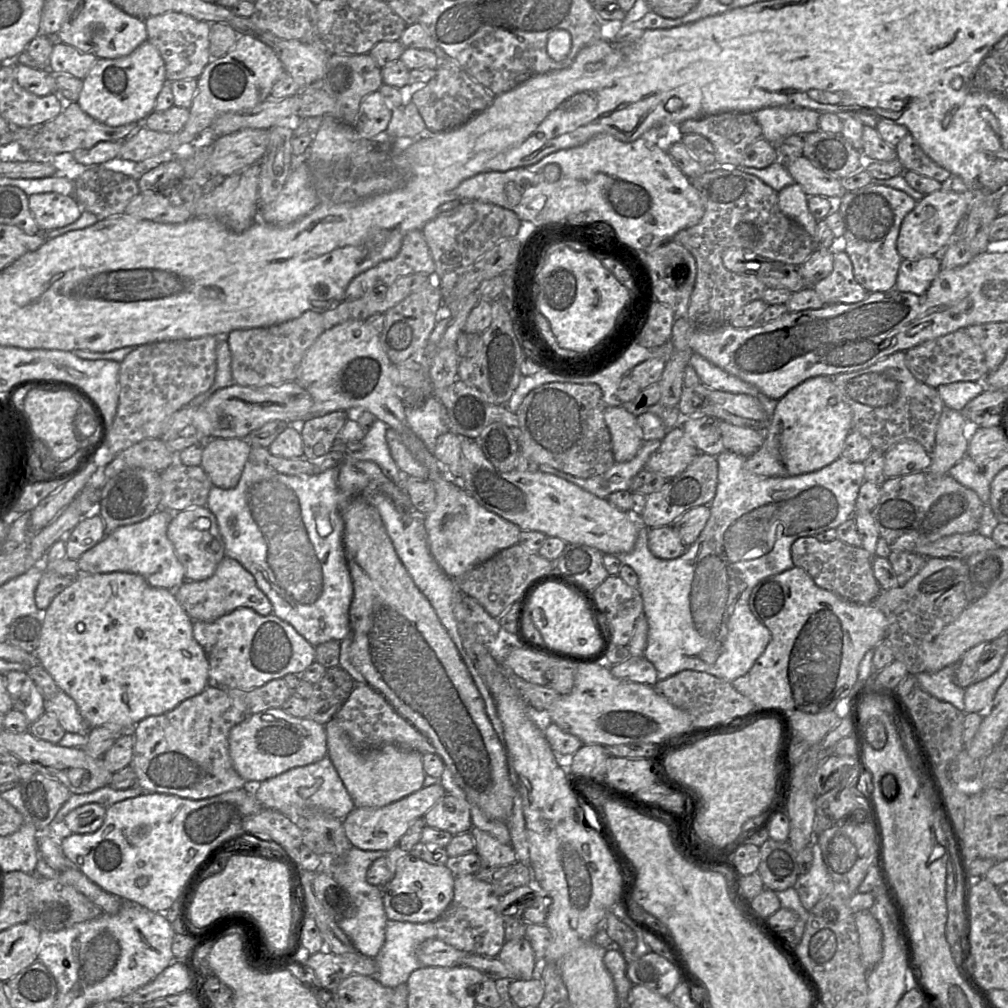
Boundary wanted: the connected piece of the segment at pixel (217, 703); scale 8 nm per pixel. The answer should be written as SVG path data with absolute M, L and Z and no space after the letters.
M209 684L201 693L186 699L169 712L144 718L133 727L134 755L129 765L136 774L137 786L145 793L158 792L202 800L246 788L247 782L233 767L228 736L230 730L248 715L241 701L234 700L226 689L234 688Z

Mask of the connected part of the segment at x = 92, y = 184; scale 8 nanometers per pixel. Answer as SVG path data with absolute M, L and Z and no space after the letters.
M111 162L87 169L74 182L74 198L84 211L98 217L99 220L122 215L130 201L140 194L137 181L121 172L111 170Z

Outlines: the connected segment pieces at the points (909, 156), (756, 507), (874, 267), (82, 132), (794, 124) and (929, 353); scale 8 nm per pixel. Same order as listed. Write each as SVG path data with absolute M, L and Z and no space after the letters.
M908 133L895 146L897 158L904 170L912 170L923 176L935 179L939 182L946 181L951 173L944 167L938 165L922 150L915 138Z
M725 450L716 456L716 458L718 464L718 483L715 497L709 504L711 515L697 540L691 546L687 547L683 555L675 559L659 559L654 556L648 547L648 533L650 528L640 523L640 517L636 517L639 518L639 534L633 550L627 554L615 555L622 564L630 566L637 573L638 589L643 599L644 615L648 622L647 645L644 651L644 657L654 665L657 671L657 681L664 680L683 670L706 672L729 683L745 675L764 652L771 640L769 629L760 623L750 610L749 597L753 588L763 579L794 567L791 558L791 546L795 540L801 537L813 537L829 529L836 529L849 518L852 518L856 511L856 500L859 489L863 482L866 481L863 463L849 462L842 457L839 457L820 470L790 477L757 476L744 468L747 457L728 450Z
M873 183L843 196L838 212L844 223L844 251L852 262L855 280L868 294L895 288L902 261L896 248L897 238L904 217L916 202L903 191Z
M70 103L57 117L36 129L34 149L26 153L29 161L51 162L52 157L57 154L73 153L78 149L90 149L100 142L123 142L138 129L138 123L119 127L107 126L84 113L77 103Z
M767 107L752 112L762 129L762 137L778 151L779 145L791 135L806 135L817 131L821 113L797 107Z
M959 329L907 350L905 363L917 381L933 388L960 381L983 381L989 373L982 348L965 329Z

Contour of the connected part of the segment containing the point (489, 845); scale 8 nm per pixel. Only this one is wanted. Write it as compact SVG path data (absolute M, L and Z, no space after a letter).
M472 827L474 851L481 859L483 868L501 867L517 861L516 853L509 844L502 844L489 833Z

